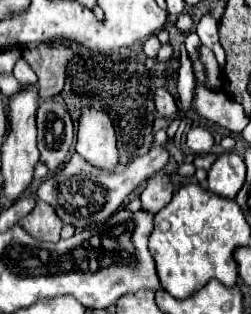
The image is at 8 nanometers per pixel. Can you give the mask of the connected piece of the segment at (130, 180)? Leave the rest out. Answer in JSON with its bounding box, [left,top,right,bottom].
[38,140,172,230]

